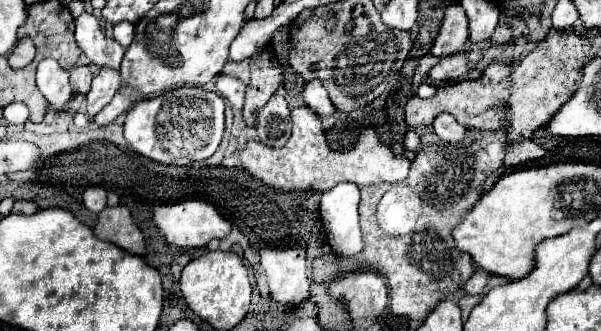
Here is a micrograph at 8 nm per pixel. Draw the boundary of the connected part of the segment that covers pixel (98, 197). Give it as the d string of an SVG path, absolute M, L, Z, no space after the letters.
M88 187L84 191L84 205L88 211L100 213L106 207L106 191L102 187Z

